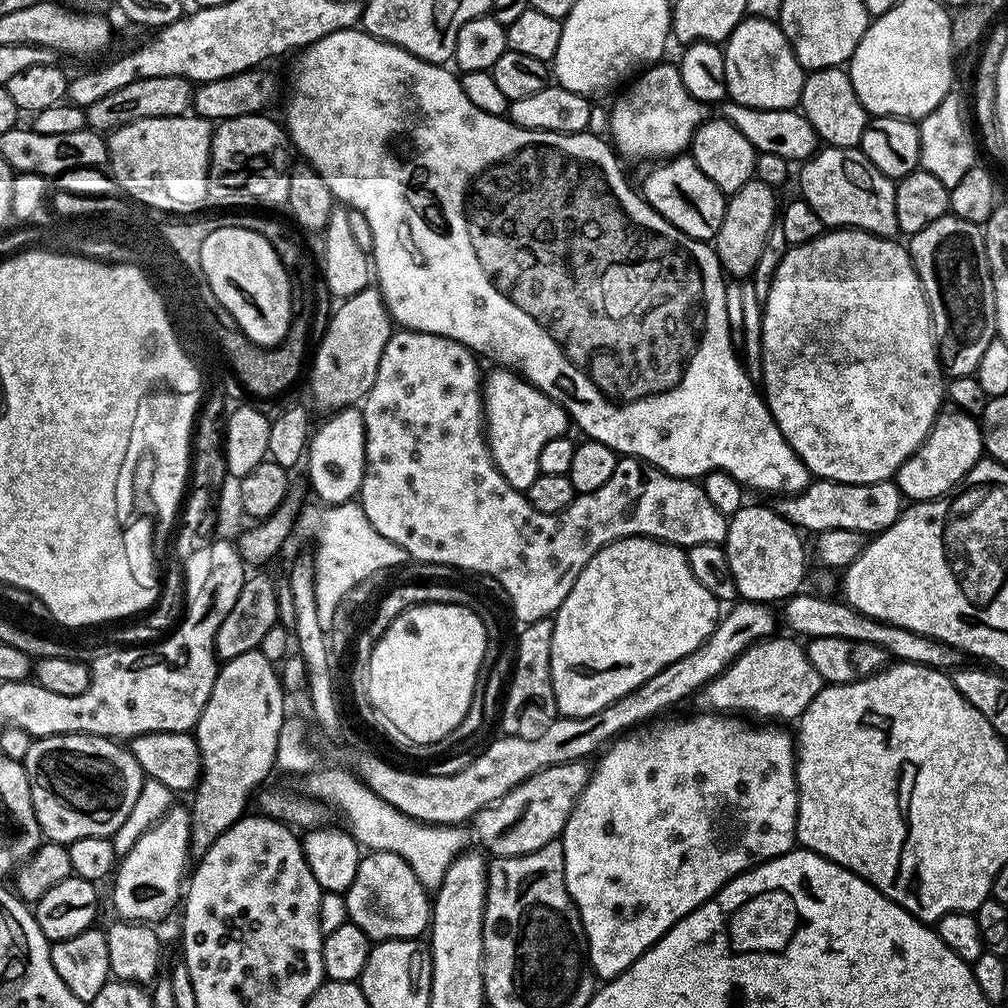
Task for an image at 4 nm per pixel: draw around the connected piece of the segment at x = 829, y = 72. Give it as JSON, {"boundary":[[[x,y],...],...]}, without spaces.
{"boundary":[[[843,67],[811,69],[804,77],[798,108],[810,126],[814,126],[817,137],[834,148],[857,147],[870,119],[870,113],[862,106],[852,80]]]}

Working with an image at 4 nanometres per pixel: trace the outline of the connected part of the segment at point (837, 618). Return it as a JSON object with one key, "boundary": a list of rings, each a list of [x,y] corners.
{"boundary":[[[800,590],[795,595],[789,596],[783,601],[784,616],[782,612],[782,624],[789,628],[789,633],[795,634],[800,638],[813,640],[814,638],[854,638],[854,642],[874,642],[878,646],[882,646],[888,651],[889,657],[893,661],[901,664],[917,664],[918,666],[926,666],[927,668],[939,668],[941,670],[955,670],[965,663],[965,653],[959,652],[954,646],[950,646],[941,640],[935,640],[929,636],[922,634],[914,634],[914,630],[902,630],[902,626],[894,626],[882,622],[878,618],[870,618],[870,614],[862,614],[858,610],[854,610],[843,599],[831,600],[831,595],[820,594],[824,596],[815,596],[812,592]]]}

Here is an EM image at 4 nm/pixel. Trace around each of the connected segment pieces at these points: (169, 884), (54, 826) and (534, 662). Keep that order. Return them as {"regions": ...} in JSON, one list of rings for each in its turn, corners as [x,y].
{"regions":[[[[187,807],[169,808],[167,814],[158,821],[153,828],[147,828],[130,846],[125,856],[119,857],[111,877],[112,884],[112,908],[119,919],[132,920],[135,924],[159,925],[159,920],[164,920],[172,911],[177,911],[182,900],[182,893],[186,888],[186,877],[190,872],[190,853],[192,850],[192,814]]],[[[81,732],[33,739],[22,763],[30,782],[30,798],[41,833],[49,841],[65,846],[78,838],[112,837],[118,826],[126,822],[126,814],[130,814],[134,801],[138,799],[138,790],[142,790],[146,779],[127,747],[107,736],[84,736]]],[[[535,620],[519,629],[520,641],[516,644],[516,669],[512,672],[512,685],[504,700],[504,729],[510,736],[538,738],[546,726],[557,719],[556,699],[550,674],[550,646],[552,645],[552,620]]]]}

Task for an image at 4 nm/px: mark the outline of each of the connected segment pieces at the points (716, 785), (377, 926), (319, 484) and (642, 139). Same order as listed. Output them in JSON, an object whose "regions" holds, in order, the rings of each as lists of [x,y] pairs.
{"regions":[[[[700,710],[697,716],[684,716],[681,720],[656,723],[658,722],[637,727],[623,736],[616,737],[599,753],[595,761],[596,768],[594,764],[562,833],[566,890],[582,918],[592,971],[604,982],[613,980],[618,974],[625,972],[649,946],[658,943],[679,920],[686,918],[695,908],[702,907],[735,876],[748,871],[749,868],[755,868],[758,864],[764,864],[767,860],[785,856],[793,851],[797,843],[796,749],[793,733],[784,729],[787,727],[765,726],[760,722],[749,722],[736,714],[717,714],[711,710]]],[[[369,851],[361,855],[358,874],[350,882],[344,901],[351,923],[360,927],[369,940],[414,940],[429,931],[432,900],[429,889],[418,882],[418,874],[398,854]]],[[[359,407],[341,408],[333,411],[320,425],[315,425],[308,442],[306,465],[308,480],[316,496],[328,506],[349,503],[359,493],[364,477],[366,458],[366,434],[364,413]]],[[[661,62],[652,65],[650,68],[643,69],[643,71],[615,97],[615,100],[617,99],[616,105],[611,105],[608,127],[610,129],[611,143],[621,157],[629,156],[632,160],[648,160],[651,156],[660,156],[656,158],[679,156],[691,145],[693,134],[695,134],[696,129],[704,123],[706,119],[705,109],[699,100],[695,100],[695,98],[688,93],[686,86],[682,86],[682,74],[680,73],[679,67],[677,67],[675,63],[668,63],[669,62]]]]}

